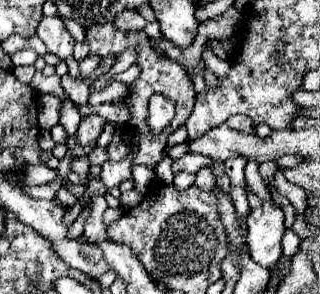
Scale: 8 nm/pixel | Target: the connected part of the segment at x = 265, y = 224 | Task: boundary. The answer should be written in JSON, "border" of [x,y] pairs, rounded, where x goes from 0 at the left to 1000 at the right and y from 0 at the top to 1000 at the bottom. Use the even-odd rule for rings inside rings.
{"border":[[[816,701],[784,714],[772,741],[772,837],[784,878],[847,918],[878,878],[878,810],[891,789],[884,714],[866,701]]]}

